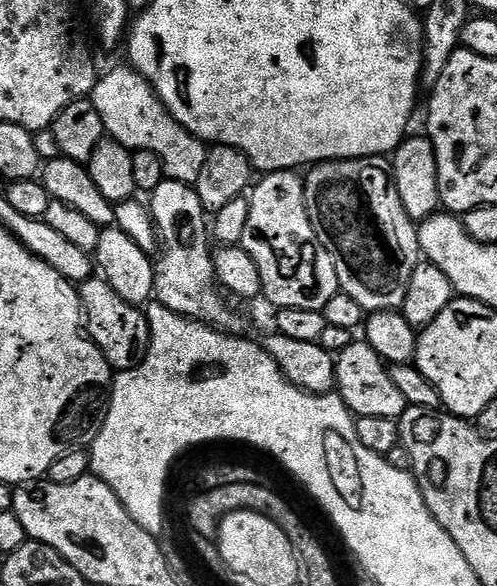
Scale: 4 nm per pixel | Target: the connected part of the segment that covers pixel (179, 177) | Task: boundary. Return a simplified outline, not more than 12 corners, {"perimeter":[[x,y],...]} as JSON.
{"perimeter":[[131,67],[92,89],[104,132],[195,186],[205,142]]}

